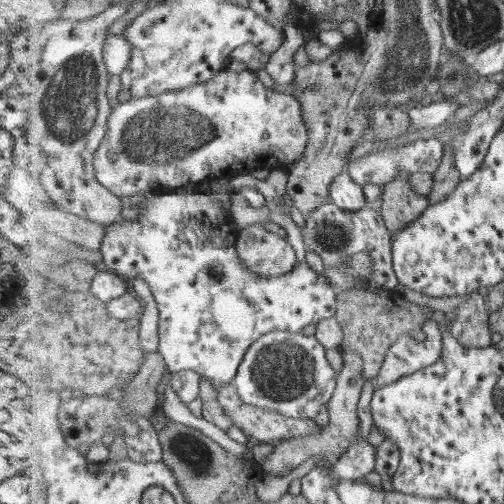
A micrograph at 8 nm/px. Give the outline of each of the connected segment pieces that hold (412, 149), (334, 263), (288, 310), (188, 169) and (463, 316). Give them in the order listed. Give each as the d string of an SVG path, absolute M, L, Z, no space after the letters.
M427 139L414 141L412 143L403 144L399 148L387 147L381 152L375 152L375 154L367 154L363 158L355 158L347 163L347 172L353 177L353 180L357 181L357 184L365 186L365 184L373 183L381 187L393 182L393 178L399 174L399 172L411 172L417 171L434 173L440 164L445 160L444 146L438 139Z
M328 202L305 217L301 234L305 250L318 254L325 269L341 268L341 262L345 258L367 252L369 256L373 256L373 288L391 291L395 286L399 286L392 255L392 233L389 232L378 205L368 205L359 211L347 211L333 202Z
M193 192L192 194L179 195L174 193L168 193L163 195L153 195L151 198L142 200L141 204L144 205L145 210L143 214L139 216L137 220L132 222L124 222L122 220L117 221L111 226L107 226L105 230L105 236L103 236L102 246L100 247L101 254L103 254L103 260L112 272L115 272L126 279L131 280L134 277L141 278L146 282L154 296L154 300L158 305L159 316L159 336L161 336L161 344L159 345L159 353L163 356L166 362L167 368L171 373L178 373L179 371L192 370L198 372L201 376L210 380L214 386L217 385L229 385L234 382L234 378L238 373L245 355L256 340L259 340L261 336L275 332L275 331L287 331L290 333L301 333L303 328L314 324L317 326L321 320L327 320L333 318L338 308L338 292L332 285L327 282L327 277L317 274L308 267L307 263L299 262L298 265L293 268L292 272L287 272L283 276L257 276L255 272L251 272L249 268L245 268L245 264L241 262L241 254L237 252L237 236L231 234L227 230L221 229L223 224L231 222L231 214L227 214L223 210L223 202L219 198L215 198L211 194L205 194L204 192Z
M244 69L242 72L222 71L217 77L213 77L207 83L197 84L196 86L185 88L179 91L165 92L159 96L147 96L143 98L133 98L131 101L123 102L116 108L113 108L112 115L108 119L108 132L103 143L100 145L99 151L96 153L96 176L101 184L105 185L109 190L116 194L120 199L127 197L140 197L149 190L151 186L167 186L169 180L169 188L175 189L181 186L200 184L203 181L210 181L215 178L230 178L243 173L254 173L256 169L270 170L272 168L282 168L290 170L298 162L301 162L310 146L309 126L304 118L302 105L293 95L278 94L267 88L259 78L255 71Z
M475 291L450 311L453 314L452 335L465 347L491 346L490 312L486 297Z

